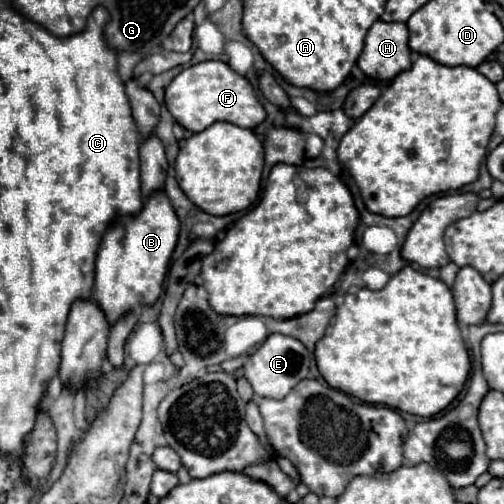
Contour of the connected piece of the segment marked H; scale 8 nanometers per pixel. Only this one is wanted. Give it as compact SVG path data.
M378 19L368 29L358 67L374 81L392 81L398 73L410 69L410 65L412 53L406 23L386 23Z

